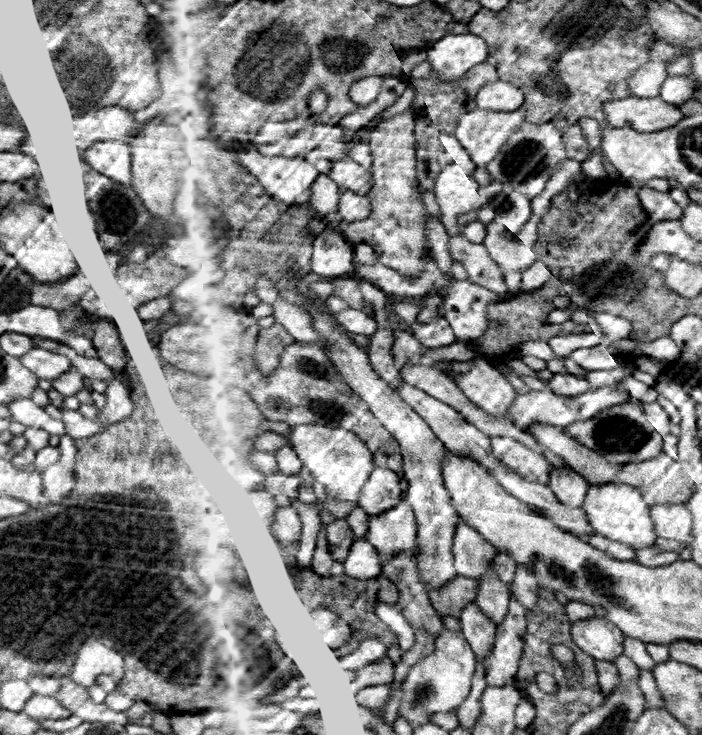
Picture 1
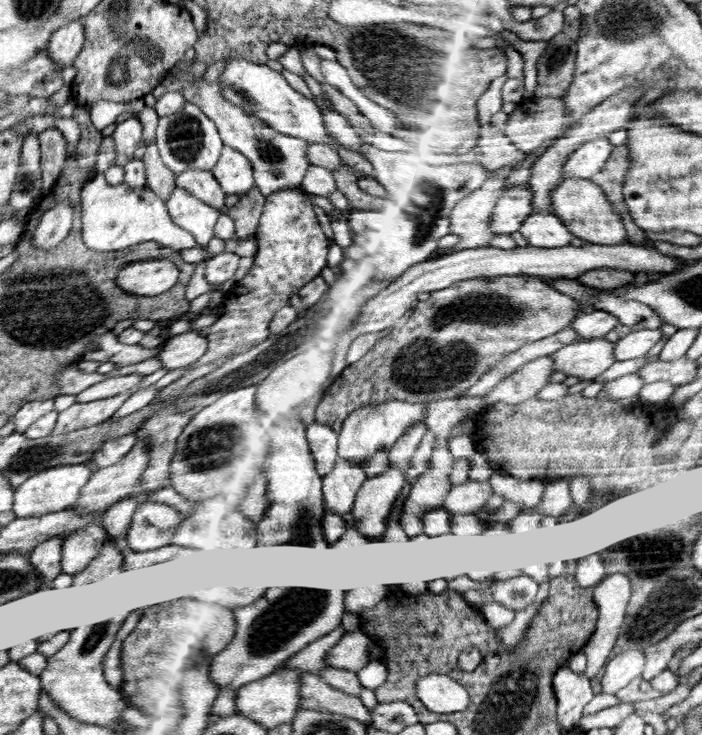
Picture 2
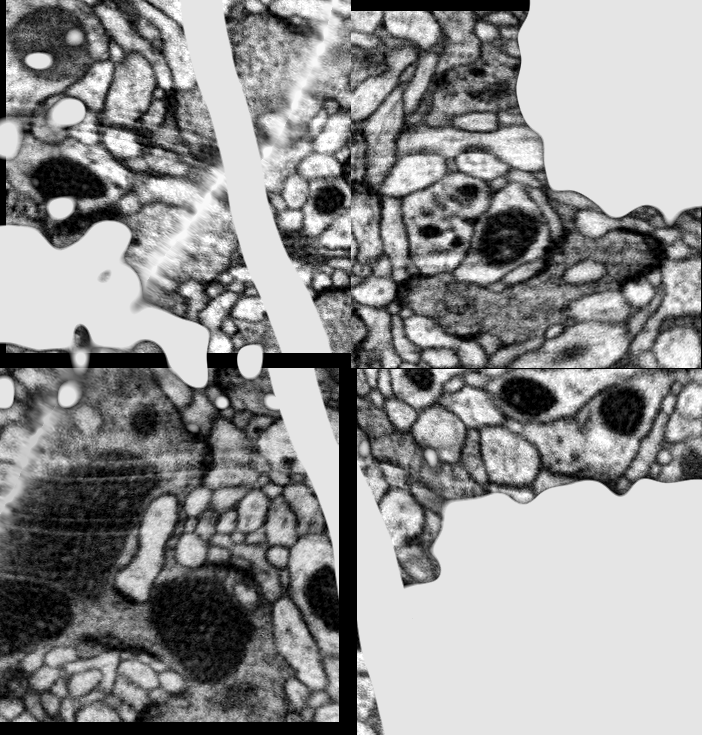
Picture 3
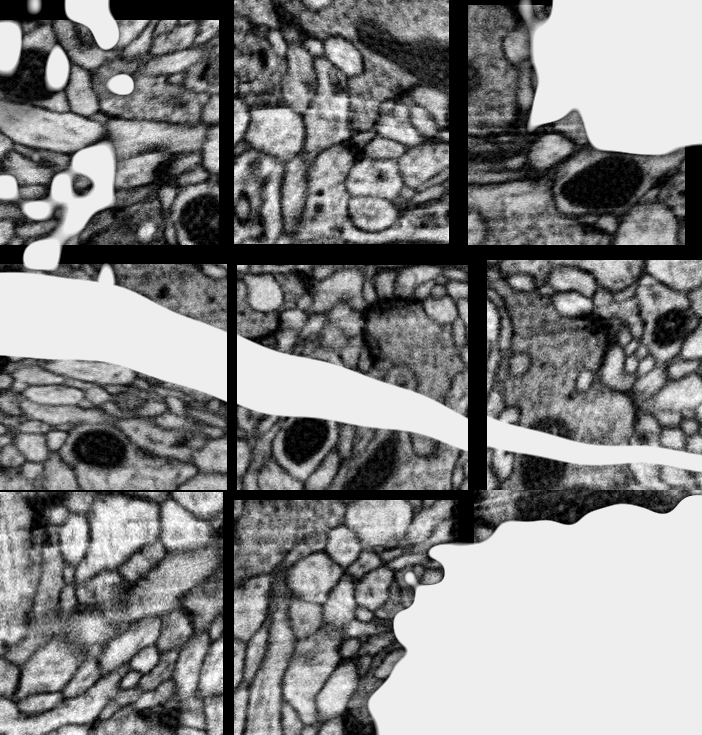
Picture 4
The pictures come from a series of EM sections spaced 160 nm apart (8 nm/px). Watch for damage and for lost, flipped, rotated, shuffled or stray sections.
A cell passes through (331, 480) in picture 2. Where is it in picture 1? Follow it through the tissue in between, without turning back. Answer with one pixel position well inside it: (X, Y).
(395, 534)

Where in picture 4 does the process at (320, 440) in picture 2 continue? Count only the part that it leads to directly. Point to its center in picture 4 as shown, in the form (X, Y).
(342, 547)

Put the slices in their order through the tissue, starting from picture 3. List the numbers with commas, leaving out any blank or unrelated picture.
3, 4, 1, 2

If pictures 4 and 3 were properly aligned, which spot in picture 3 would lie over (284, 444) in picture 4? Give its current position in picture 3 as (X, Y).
(438, 381)

